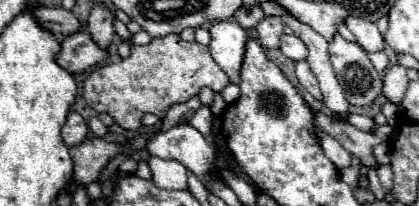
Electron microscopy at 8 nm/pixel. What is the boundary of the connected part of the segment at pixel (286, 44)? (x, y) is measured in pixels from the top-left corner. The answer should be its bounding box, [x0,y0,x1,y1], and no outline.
[280,34,308,62]

